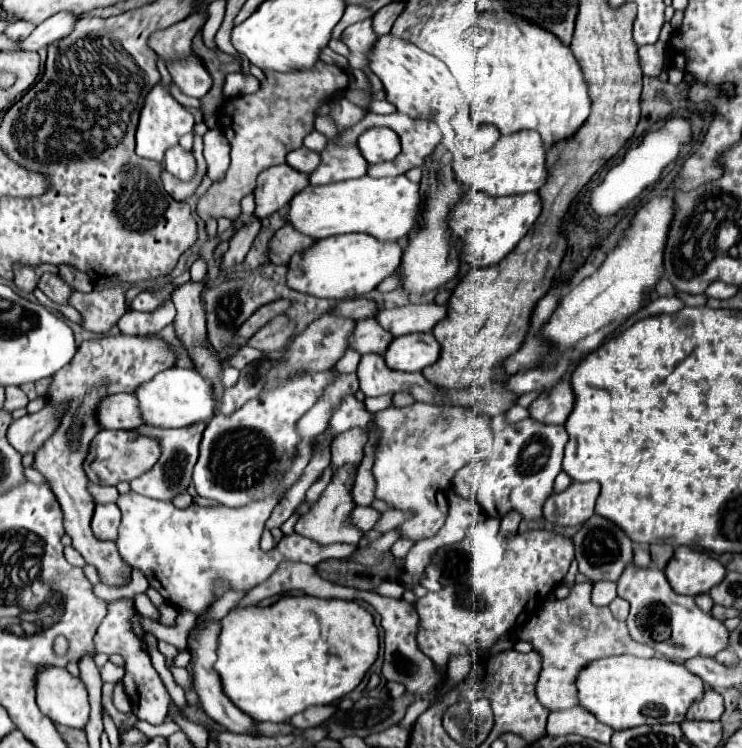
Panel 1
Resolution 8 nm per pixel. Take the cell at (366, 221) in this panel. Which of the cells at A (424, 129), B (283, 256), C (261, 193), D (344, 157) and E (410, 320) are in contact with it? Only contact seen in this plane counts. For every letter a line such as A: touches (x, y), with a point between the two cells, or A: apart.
A: touches (384, 176)
B: touches (299, 231)
C: touches (299, 192)
D: touches (338, 180)
E: apart

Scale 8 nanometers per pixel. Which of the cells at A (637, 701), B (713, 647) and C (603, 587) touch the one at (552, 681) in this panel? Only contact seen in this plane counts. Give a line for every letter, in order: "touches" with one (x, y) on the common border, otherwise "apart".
A: touches (601, 659)
B: touches (639, 641)
C: touches (592, 602)

